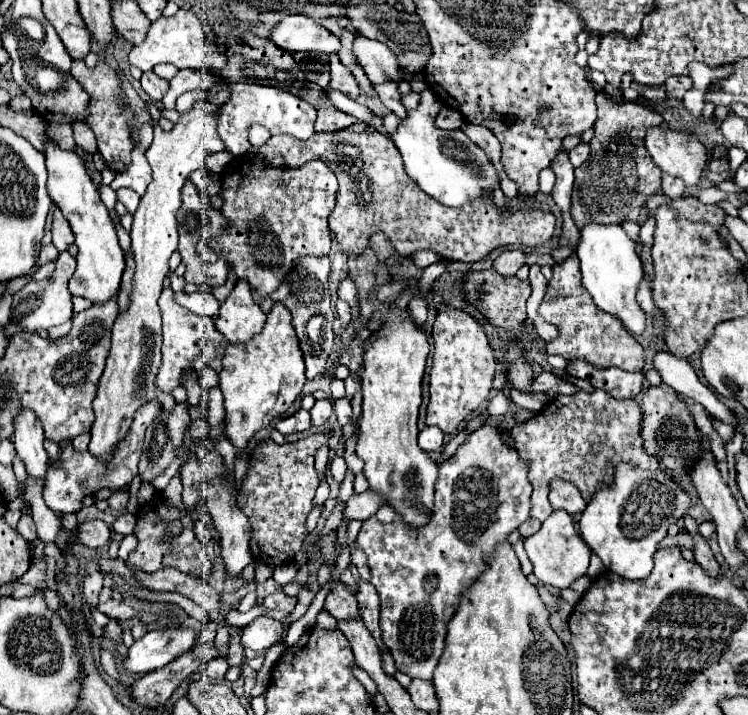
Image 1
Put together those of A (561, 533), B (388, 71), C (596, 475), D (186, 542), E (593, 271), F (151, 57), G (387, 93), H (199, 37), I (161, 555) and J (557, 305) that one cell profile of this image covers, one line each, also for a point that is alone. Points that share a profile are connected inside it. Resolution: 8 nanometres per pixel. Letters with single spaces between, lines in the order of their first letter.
A
B
C
D I
E
F H
G
J

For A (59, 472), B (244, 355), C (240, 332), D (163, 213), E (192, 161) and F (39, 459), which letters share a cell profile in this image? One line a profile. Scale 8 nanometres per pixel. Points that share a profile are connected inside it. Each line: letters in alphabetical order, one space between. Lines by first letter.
A
B
C
D E
F

